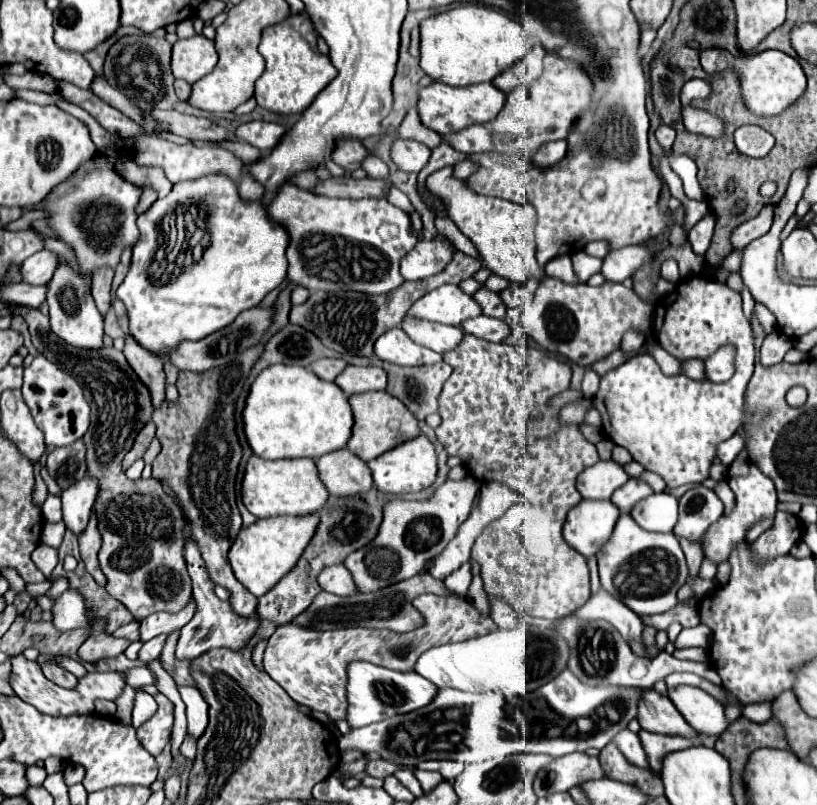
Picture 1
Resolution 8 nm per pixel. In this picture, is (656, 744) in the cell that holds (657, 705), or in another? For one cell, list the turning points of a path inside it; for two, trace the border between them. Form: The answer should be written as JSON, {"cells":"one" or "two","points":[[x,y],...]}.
{"cells":"two","points":[[641,729],[645,729],[646,731],[665,736],[685,737],[686,739],[694,740],[696,745]]}

